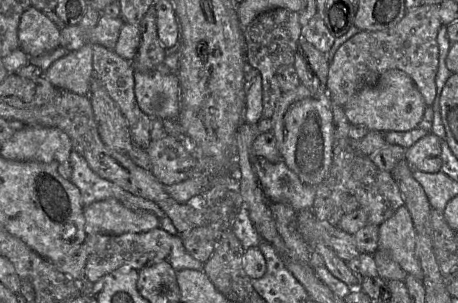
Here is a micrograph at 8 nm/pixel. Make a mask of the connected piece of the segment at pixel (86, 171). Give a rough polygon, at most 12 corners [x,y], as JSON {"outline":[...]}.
{"outline":[[75,150],[70,180],[83,207],[116,199],[129,209],[167,217],[156,203],[101,178]]}

